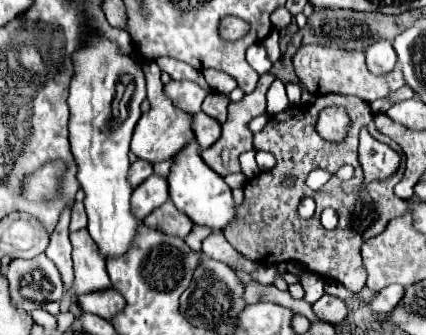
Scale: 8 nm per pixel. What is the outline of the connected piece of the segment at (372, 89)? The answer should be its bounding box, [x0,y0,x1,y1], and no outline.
[293,44,405,102]

